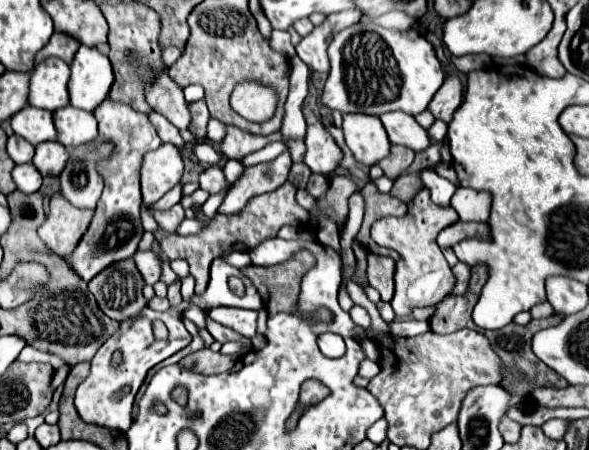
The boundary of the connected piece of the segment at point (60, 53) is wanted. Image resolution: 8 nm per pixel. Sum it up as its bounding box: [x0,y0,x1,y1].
[35,32,79,64]

